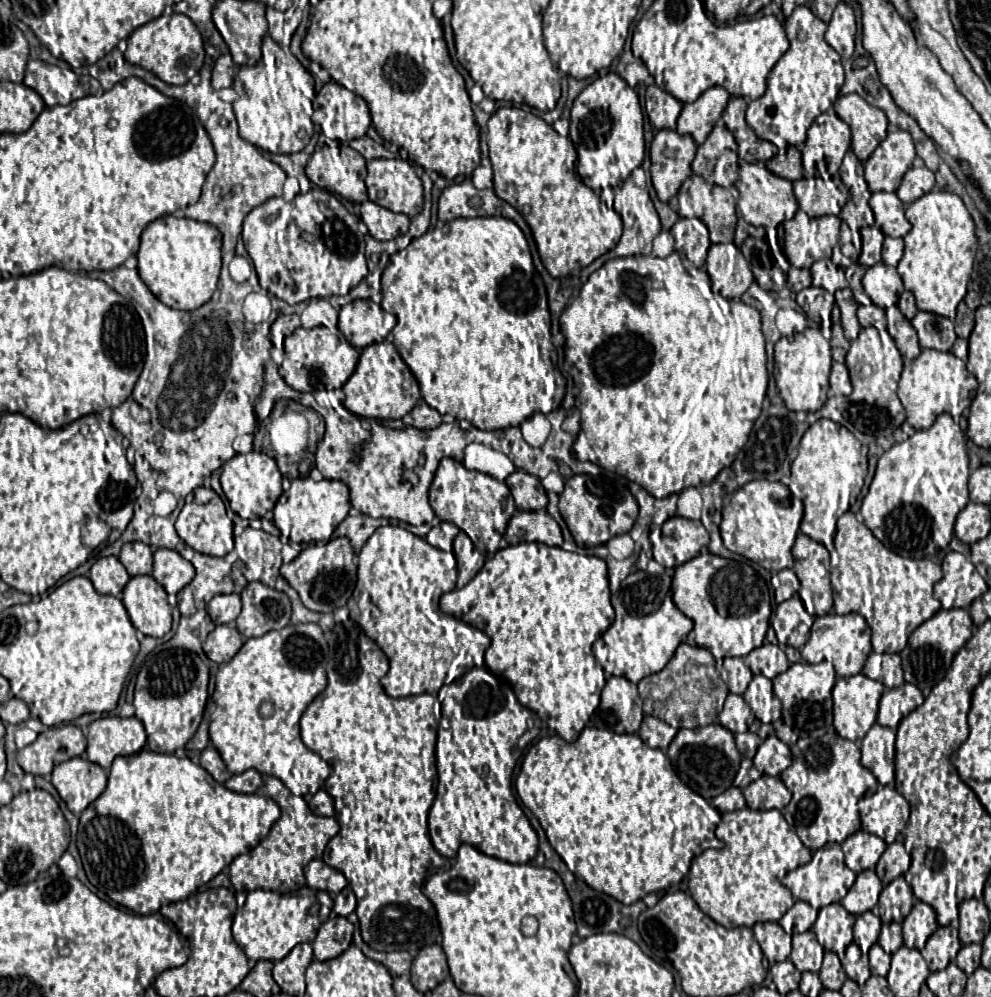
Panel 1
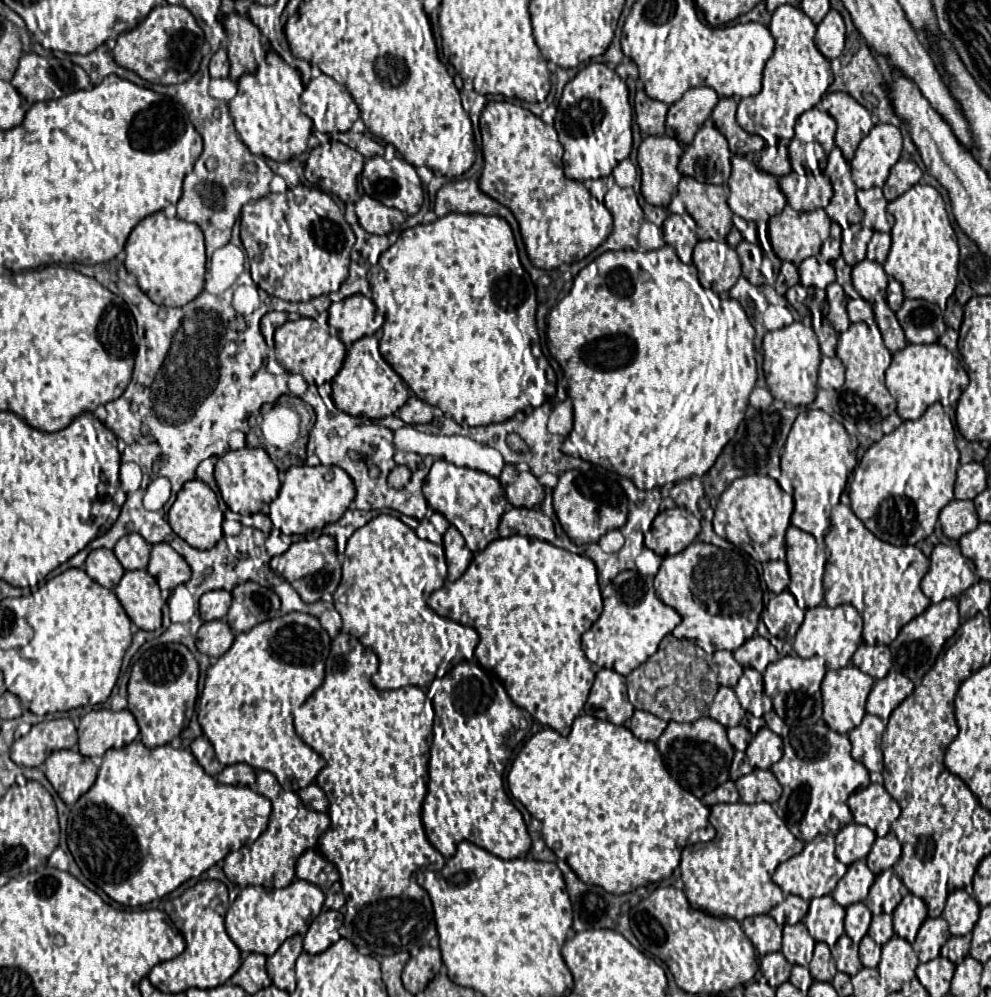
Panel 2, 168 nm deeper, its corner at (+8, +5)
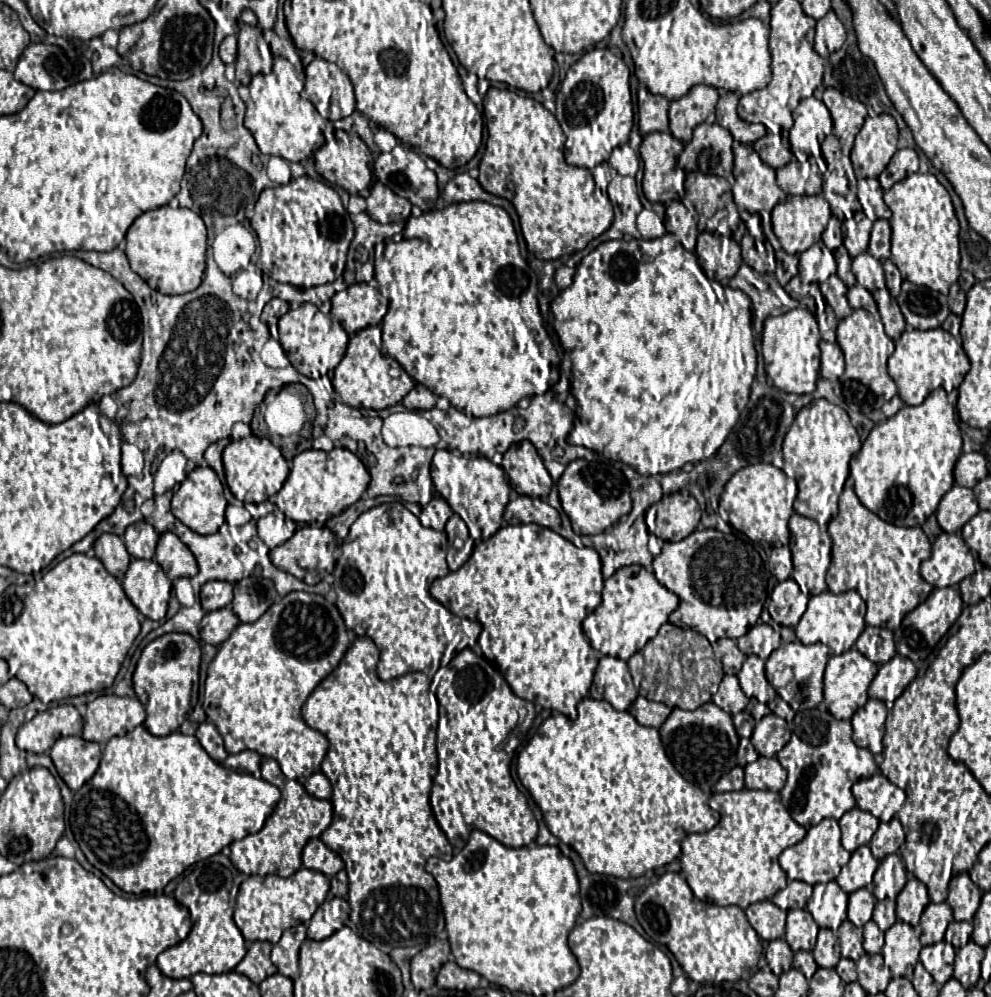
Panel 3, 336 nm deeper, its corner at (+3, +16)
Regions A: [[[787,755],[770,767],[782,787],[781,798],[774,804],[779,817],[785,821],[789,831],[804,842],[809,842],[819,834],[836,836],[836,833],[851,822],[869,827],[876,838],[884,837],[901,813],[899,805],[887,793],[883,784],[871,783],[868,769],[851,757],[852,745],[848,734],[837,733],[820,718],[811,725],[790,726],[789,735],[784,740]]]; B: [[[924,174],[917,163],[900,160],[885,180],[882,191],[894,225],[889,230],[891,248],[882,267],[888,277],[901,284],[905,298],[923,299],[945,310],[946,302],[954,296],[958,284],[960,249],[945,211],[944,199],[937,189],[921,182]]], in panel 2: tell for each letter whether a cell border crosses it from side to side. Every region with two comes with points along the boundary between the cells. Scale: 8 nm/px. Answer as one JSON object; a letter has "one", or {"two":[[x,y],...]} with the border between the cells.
{"A":{"two":[[871,783],[859,787],[846,800],[846,805],[854,821]]},"B":{"two":[[920,182],[916,182],[888,202]]}}

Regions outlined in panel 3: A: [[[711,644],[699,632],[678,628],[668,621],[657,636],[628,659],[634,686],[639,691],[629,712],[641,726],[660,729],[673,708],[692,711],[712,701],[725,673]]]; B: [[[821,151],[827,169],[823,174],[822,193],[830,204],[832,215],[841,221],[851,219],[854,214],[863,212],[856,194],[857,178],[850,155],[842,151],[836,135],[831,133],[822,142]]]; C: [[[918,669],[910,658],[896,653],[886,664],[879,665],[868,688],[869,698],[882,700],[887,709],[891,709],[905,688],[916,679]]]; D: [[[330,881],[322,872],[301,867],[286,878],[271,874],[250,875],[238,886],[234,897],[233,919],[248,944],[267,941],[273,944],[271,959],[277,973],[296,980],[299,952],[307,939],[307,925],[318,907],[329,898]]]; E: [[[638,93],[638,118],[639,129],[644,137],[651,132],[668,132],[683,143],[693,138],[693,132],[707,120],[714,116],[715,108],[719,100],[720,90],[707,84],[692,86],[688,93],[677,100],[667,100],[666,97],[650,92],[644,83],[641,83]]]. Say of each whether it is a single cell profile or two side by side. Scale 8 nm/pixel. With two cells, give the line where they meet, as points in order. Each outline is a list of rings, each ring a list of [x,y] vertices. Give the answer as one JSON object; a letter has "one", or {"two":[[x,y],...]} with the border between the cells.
{"A":{"two":[[639,695],[643,694],[649,699],[662,701],[671,709]]},"B":"one","C":"one","D":{"two":[[306,925],[298,923],[288,927],[281,934],[277,942],[273,944]]},"E":{"two":[[670,101],[668,104],[668,127],[670,130]]}}

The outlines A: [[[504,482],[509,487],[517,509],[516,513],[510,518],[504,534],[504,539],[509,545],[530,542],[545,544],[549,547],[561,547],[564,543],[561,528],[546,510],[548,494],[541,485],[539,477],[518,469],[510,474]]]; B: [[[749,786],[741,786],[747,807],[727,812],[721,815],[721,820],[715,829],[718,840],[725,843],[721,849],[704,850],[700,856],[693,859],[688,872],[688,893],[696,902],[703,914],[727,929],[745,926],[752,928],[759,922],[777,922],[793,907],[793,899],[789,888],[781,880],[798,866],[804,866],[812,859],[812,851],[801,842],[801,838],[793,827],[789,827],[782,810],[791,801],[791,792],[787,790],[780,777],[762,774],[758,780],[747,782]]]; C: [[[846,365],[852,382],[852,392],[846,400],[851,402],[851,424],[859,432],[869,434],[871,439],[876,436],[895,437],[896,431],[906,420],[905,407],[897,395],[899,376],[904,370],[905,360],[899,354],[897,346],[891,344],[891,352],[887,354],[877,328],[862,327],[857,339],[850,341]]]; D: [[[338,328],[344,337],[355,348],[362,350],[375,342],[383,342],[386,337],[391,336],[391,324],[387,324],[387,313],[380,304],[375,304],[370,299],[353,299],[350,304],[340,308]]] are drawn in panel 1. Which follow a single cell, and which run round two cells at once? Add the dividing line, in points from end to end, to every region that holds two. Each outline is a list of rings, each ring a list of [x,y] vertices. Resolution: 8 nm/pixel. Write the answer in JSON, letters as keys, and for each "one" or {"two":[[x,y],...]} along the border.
{"A":{"two":[[545,509],[531,510],[517,510]]},"B":{"two":[[747,807],[753,809],[773,808],[781,811]]},"C":"one","D":"one"}

